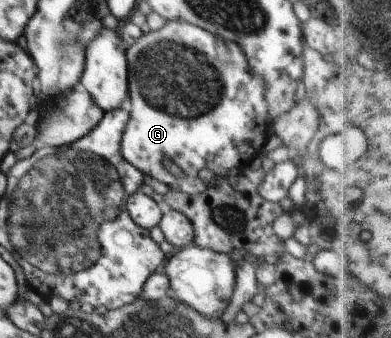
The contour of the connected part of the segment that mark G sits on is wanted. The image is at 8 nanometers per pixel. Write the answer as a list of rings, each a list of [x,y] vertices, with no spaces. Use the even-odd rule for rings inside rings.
[[[167,20],[160,30],[142,34],[127,48],[129,81],[127,109],[129,111],[122,142],[122,156],[146,178],[167,184],[173,191],[195,195],[205,187],[198,172],[209,168],[216,177],[226,176],[233,168],[251,166],[262,155],[270,127],[265,84],[250,72],[248,59],[234,42],[210,34],[207,30],[182,22]],[[164,160],[172,160],[184,174],[174,176],[164,168]]]

